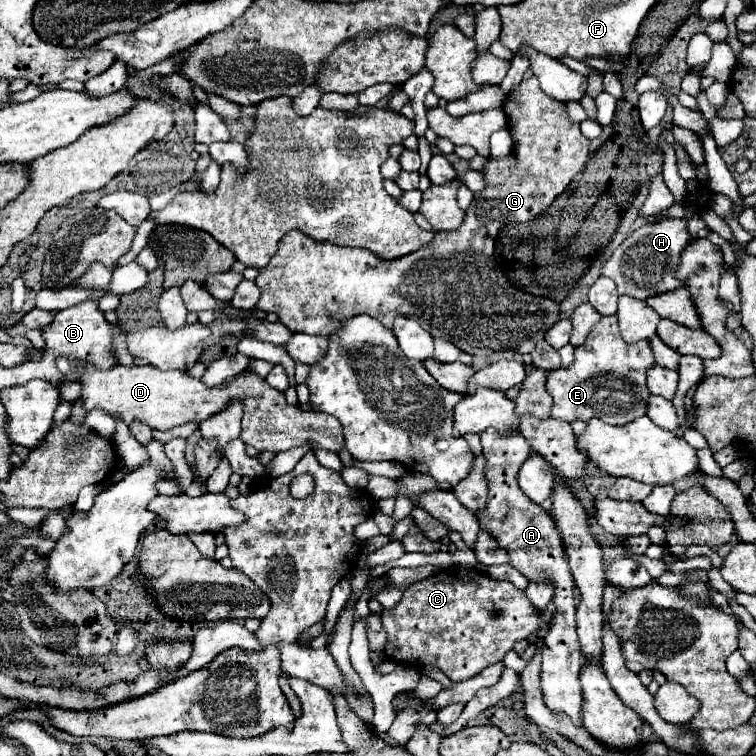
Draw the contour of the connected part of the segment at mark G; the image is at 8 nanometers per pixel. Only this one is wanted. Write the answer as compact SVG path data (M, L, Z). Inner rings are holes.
M537 78L523 80L505 98L503 110L509 118L509 126L513 126L513 134L519 144L513 154L503 160L489 158L487 166L483 168L487 186L483 192L473 196L473 202L465 212L467 216L457 230L437 232L435 238L417 252L393 260L379 258L367 248L345 248L331 242L317 242L301 230L289 230L279 240L277 252L271 262L259 270L255 284L261 290L261 298L255 310L275 312L279 320L293 332L325 336L335 334L349 318L359 314L369 314L387 330L393 330L393 322L397 316L421 316L421 326L435 338L449 340L463 352L469 352L473 356L489 356L499 350L515 350L521 354L531 352L535 344L545 338L547 328L551 328L553 322L561 318L559 304L551 298L527 294L515 288L505 278L505 274L493 260L497 230L505 222L525 223L543 212L555 200L555 196L559 196L567 188L573 176L585 168L585 162L589 158L589 140L581 134L579 124L567 118L563 104L549 98L539 88Z

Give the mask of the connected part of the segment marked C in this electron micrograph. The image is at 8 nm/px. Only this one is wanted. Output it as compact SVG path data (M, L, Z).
M461 566L445 568L421 582L411 584L395 608L381 612L381 620L387 632L383 652L389 660L401 664L415 662L417 668L435 666L455 682L473 678L485 666L501 662L503 656L515 646L515 642L525 640L529 634L533 634L533 630L545 626L543 614L533 614L533 606L529 606L525 592L517 590L507 580L495 580L481 574L477 568Z

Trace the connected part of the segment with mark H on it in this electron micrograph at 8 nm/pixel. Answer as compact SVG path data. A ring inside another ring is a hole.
M685 208L683 218L657 218L653 216L643 226L639 226L623 244L613 252L611 260L603 266L603 276L615 280L619 294L627 294L635 300L649 300L657 294L665 294L685 286L675 274L679 270L683 250L695 240L687 228L687 222L697 214L695 208Z

